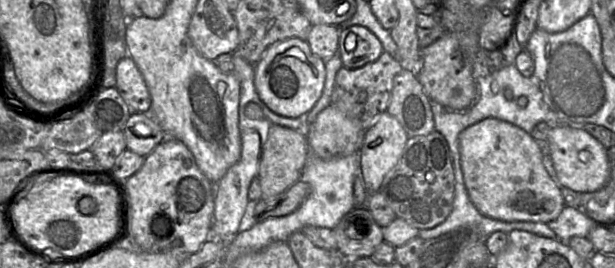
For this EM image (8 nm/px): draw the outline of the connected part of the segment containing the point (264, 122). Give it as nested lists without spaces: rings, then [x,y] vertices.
[[[236,50],[233,53],[220,54],[212,61],[217,67],[223,62],[232,61],[235,67],[234,71],[239,75],[240,79],[239,131],[241,155],[239,160],[227,170],[219,182],[214,184],[215,199],[210,238],[217,238],[220,241],[227,242],[239,231],[248,230],[256,224],[251,221],[251,202],[248,199],[248,188],[251,181],[258,176],[261,153],[271,127],[291,128],[306,137],[310,123],[306,120],[306,116],[288,118],[271,111],[256,92],[254,85],[255,65],[246,61]]]

